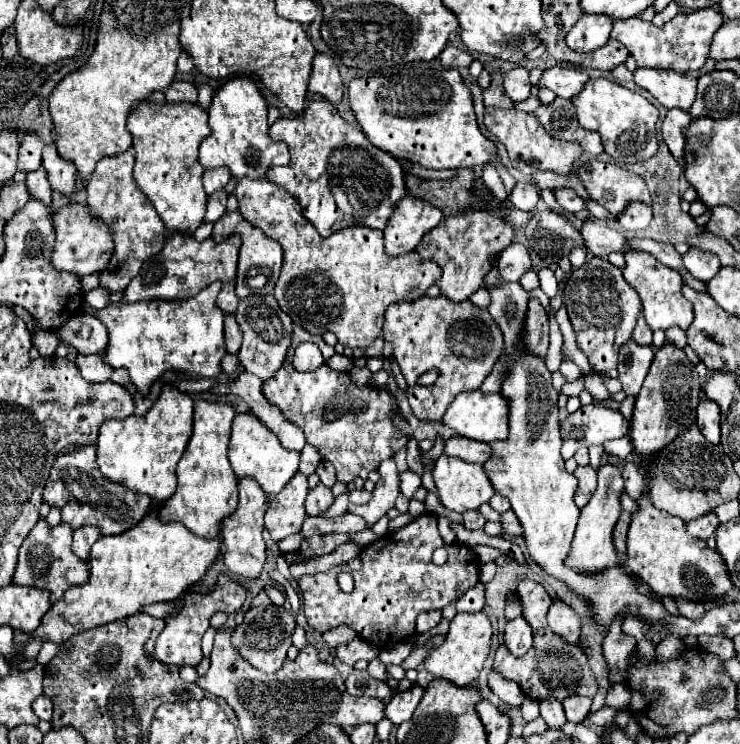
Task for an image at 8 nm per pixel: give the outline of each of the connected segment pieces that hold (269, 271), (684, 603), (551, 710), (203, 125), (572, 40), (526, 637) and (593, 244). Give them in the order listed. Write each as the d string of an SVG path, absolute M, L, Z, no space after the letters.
M244 220L238 224L242 236L236 292L240 298L250 294L272 294L282 266L282 248L276 240L264 236Z
M676 598L678 602L678 608L680 608L680 614L684 618L690 618L690 620L698 620L704 616L704 606L700 602L692 602L692 600L682 600L682 598Z
M542 700L540 702L540 716L546 720L548 728L560 728L566 722L562 702L558 702L558 700Z
M142 100L126 120L136 152L134 178L138 188L154 204L168 230L194 232L206 212L206 192L200 184L204 170L198 162L198 146L208 136L208 112L198 104L156 104Z
M582 14L574 28L566 34L566 44L576 52L590 52L608 42L610 28L612 28L610 16Z
M518 616L506 624L504 630L504 644L514 656L524 656L532 646L532 628L530 624Z
M584 220L580 234L592 256L602 258L610 252L624 252L624 236L610 226L598 226L596 220Z

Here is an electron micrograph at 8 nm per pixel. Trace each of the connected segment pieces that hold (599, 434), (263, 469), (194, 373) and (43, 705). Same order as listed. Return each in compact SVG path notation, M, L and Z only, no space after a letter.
M582 406L566 420L560 422L562 432L562 458L568 460L582 446L604 444L606 440L622 438L628 432L628 422L620 412L606 406Z
M248 412L236 414L232 422L228 458L238 478L244 478L244 476L254 478L270 498L276 496L288 484L288 480L298 472L298 464L300 464L300 452L286 450L278 440L278 436L262 420L258 420L254 414L248 414Z
M212 282L200 294L188 300L152 300L132 304L108 304L102 310L88 310L104 322L110 342L102 360L114 368L128 368L136 390L146 394L164 372L176 370L190 378L210 378L220 374L224 346L224 312L216 306L220 282Z
M40 694L34 704L34 714L40 718L40 720L50 720L52 718L52 700L46 696L46 694Z

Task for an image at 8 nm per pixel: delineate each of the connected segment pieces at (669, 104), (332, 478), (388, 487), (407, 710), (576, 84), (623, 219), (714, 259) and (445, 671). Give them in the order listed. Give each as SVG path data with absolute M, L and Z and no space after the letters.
M636 68L634 70L636 86L648 90L662 106L666 108L684 108L688 110L696 100L696 78L670 70L652 70Z
M322 460L322 462L318 464L316 474L320 476L320 482L326 484L328 488L332 488L332 484L336 482L336 472L334 472L334 468L328 464L328 460Z
M394 458L384 460L378 472L380 472L380 482L376 484L376 490L372 492L372 500L364 506L356 506L356 504L348 506L348 512L362 516L368 522L368 526L372 526L390 508L394 508L394 500L400 494L400 472L396 468Z
M416 682L408 690L396 692L392 696L392 700L388 702L386 710L384 710L386 718L390 718L396 726L402 724L402 722L406 722L414 714L414 710L420 704L422 696L424 696L424 688L420 688Z
M554 66L554 68L544 70L540 78L540 86L546 86L560 98L572 98L582 90L586 80L588 80L588 74L582 70Z
M630 204L618 218L618 224L626 230L642 230L652 220L652 208L648 204Z
M690 248L684 256L682 256L684 266L690 270L690 274L702 282L712 280L712 276L716 276L716 272L720 270L720 262L718 256L712 252L704 252L700 248Z
M484 610L456 614L450 622L450 632L446 634L444 644L440 648L432 650L426 656L424 664L430 674L434 674L438 678L452 680L454 684L460 684L460 686L468 686L482 672L490 650L492 650L492 624L490 624L488 614Z

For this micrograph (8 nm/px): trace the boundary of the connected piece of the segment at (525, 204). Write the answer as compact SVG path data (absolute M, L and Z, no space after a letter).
M516 182L514 190L512 190L512 196L510 196L510 202L514 208L520 208L520 210L534 210L536 208L536 202L540 200L540 192L534 184L530 182Z

